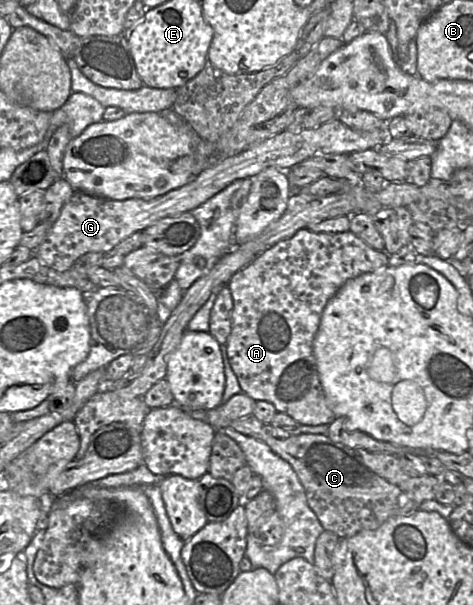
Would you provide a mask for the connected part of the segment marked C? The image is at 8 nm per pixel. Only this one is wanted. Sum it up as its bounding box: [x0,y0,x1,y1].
[230,416,443,538]

